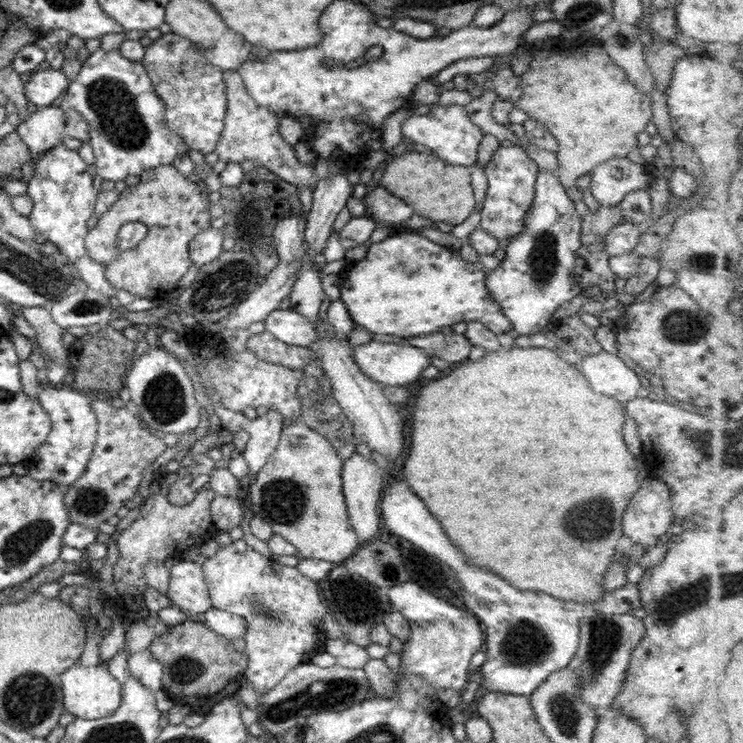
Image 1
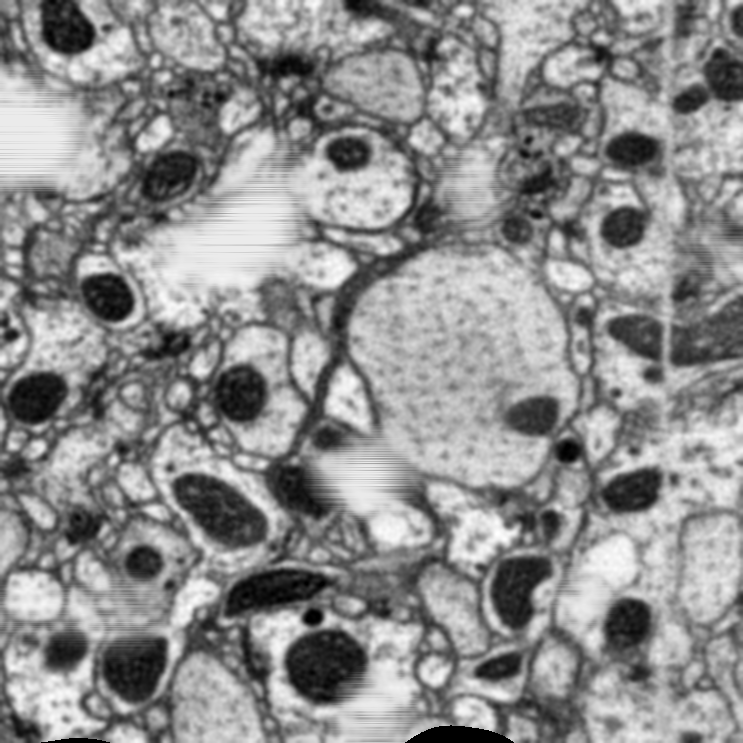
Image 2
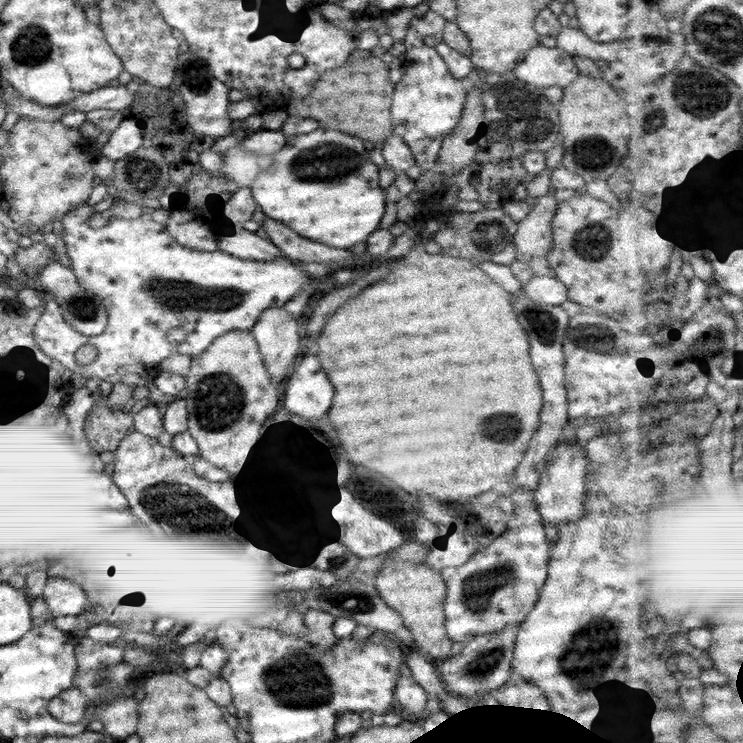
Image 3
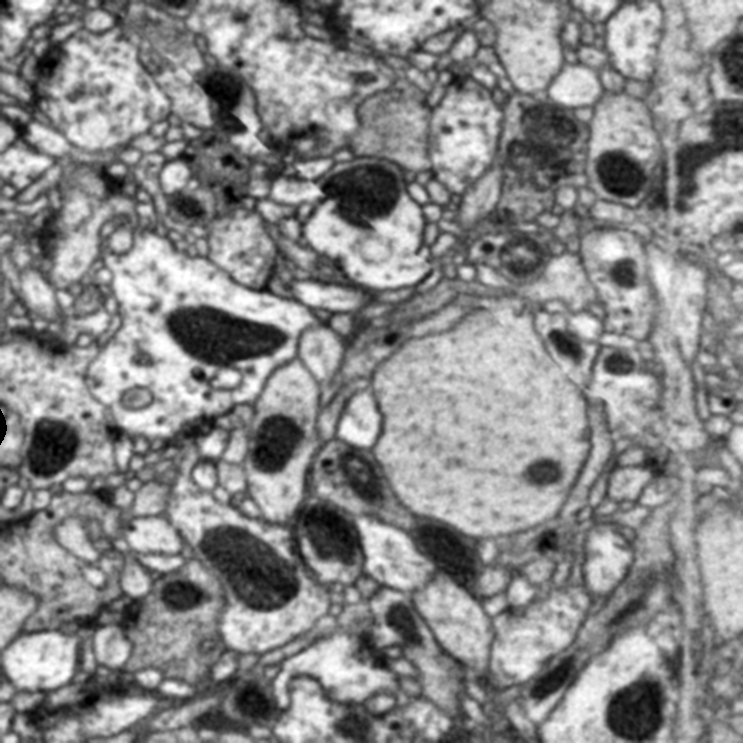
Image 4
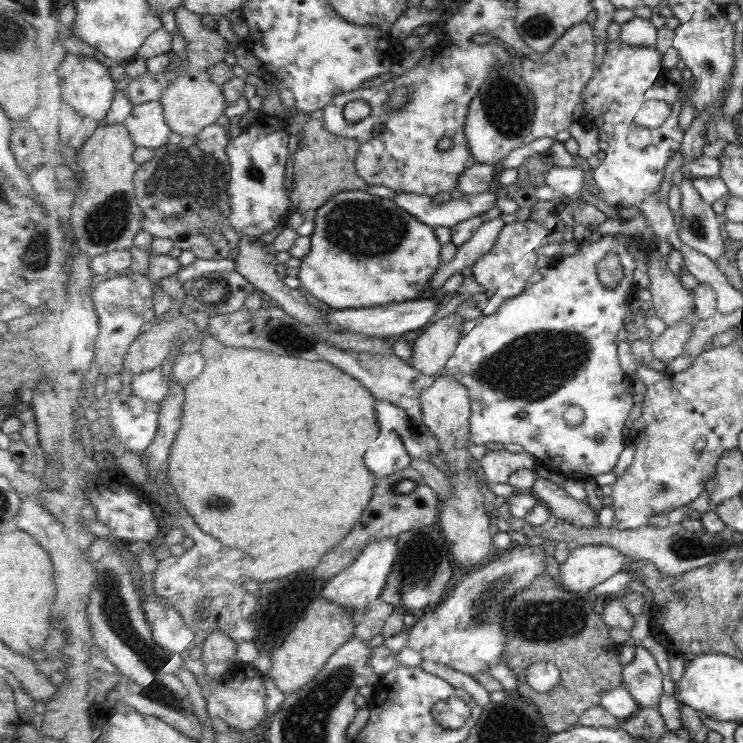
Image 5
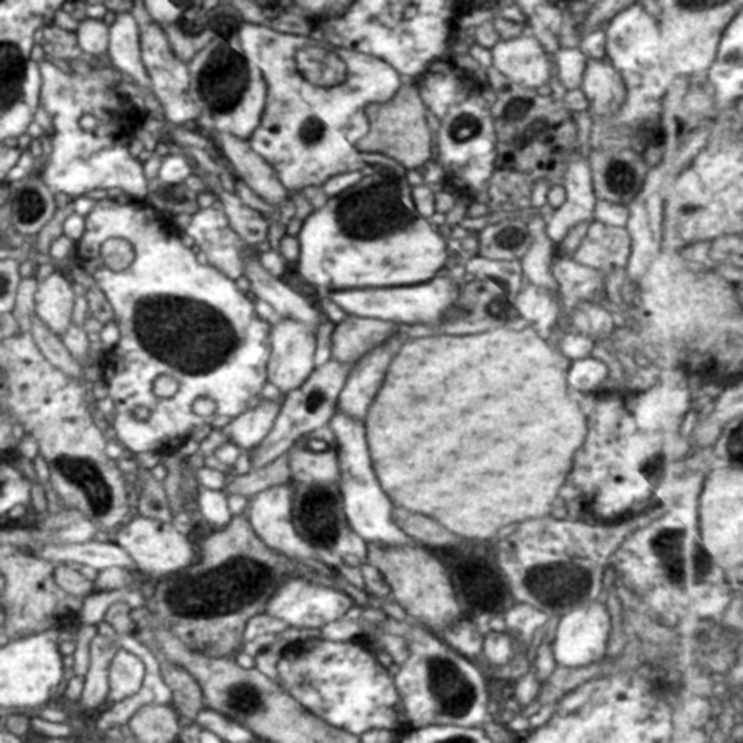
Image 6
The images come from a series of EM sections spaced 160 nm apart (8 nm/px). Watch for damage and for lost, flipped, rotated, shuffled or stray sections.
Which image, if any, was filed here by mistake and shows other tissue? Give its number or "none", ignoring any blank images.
none

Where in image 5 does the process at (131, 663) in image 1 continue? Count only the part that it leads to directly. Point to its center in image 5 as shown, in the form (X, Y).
(643, 678)

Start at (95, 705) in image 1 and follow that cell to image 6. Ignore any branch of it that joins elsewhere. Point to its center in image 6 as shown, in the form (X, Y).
(22, 674)

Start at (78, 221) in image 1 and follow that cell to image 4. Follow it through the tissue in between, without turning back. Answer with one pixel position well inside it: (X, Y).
(19, 167)

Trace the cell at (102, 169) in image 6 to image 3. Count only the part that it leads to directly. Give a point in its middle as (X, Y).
(42, 45)

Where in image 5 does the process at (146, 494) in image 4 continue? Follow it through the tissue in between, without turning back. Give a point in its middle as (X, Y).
(563, 505)

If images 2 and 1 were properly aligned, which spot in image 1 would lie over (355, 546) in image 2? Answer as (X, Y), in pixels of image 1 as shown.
(404, 649)

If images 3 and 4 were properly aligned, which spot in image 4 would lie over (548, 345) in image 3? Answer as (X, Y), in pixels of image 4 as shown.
(583, 374)

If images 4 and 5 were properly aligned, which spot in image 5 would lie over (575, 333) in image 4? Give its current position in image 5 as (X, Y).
(158, 380)

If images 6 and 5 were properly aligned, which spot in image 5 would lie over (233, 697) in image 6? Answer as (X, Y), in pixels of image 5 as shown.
(520, 727)

